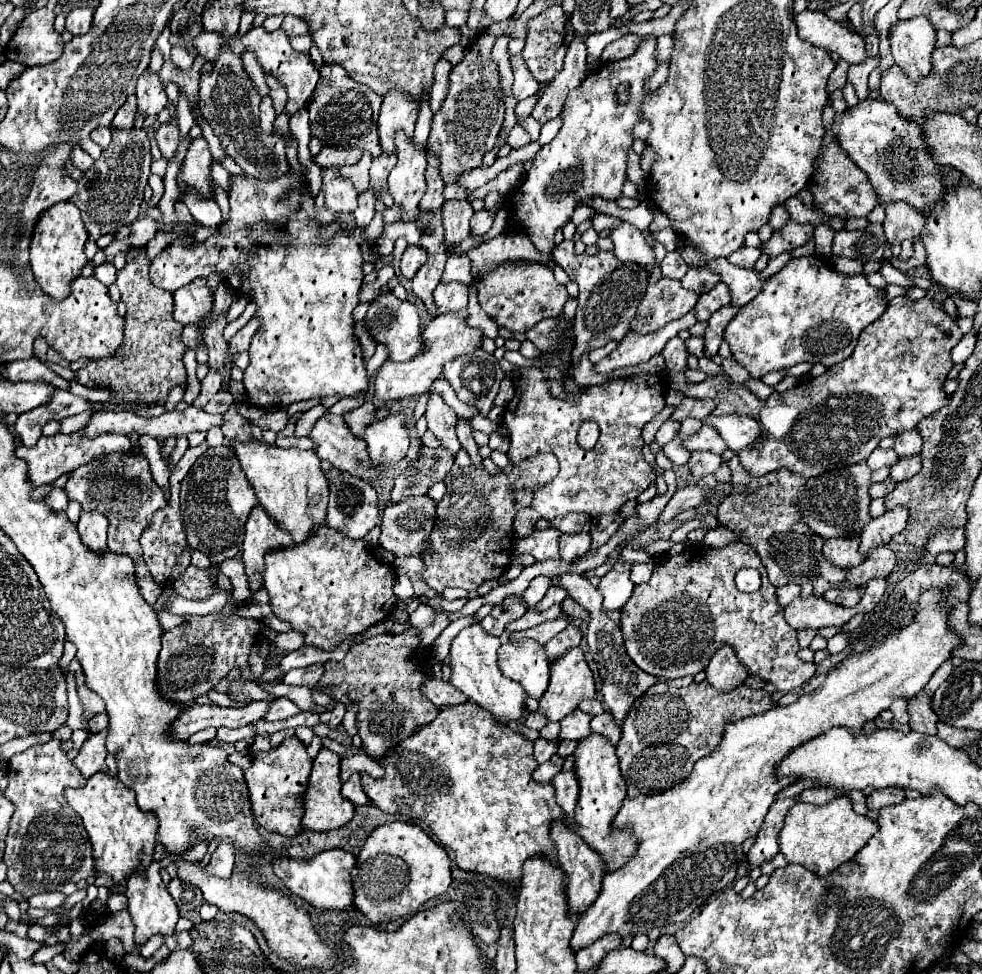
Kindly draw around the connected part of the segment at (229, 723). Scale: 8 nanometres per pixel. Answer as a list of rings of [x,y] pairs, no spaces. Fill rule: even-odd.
[[[269,701],[249,703],[245,707],[219,707],[219,705],[195,705],[187,711],[179,723],[173,725],[173,733],[177,739],[189,739],[193,733],[207,727],[237,727],[249,725],[267,715]]]

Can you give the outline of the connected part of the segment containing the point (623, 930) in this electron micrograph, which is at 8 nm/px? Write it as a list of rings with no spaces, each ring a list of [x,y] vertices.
[[[927,589],[921,593],[919,611],[913,621],[899,629],[891,631],[881,643],[871,645],[863,653],[849,655],[839,665],[835,665],[821,687],[811,691],[809,695],[799,697],[791,705],[777,705],[761,715],[751,715],[747,719],[729,723],[725,727],[725,735],[717,749],[701,757],[689,777],[679,785],[659,793],[659,795],[643,795],[637,799],[625,799],[621,811],[615,817],[615,827],[625,827],[627,823],[633,829],[633,835],[639,841],[637,855],[623,867],[613,873],[605,873],[603,889],[597,901],[577,919],[577,929],[571,939],[571,949],[579,951],[593,941],[601,939],[605,933],[619,931],[619,935],[639,935],[649,933],[653,927],[663,927],[667,923],[687,921],[701,905],[705,905],[711,895],[715,897],[727,885],[735,881],[737,869],[743,863],[743,841],[749,837],[757,837],[763,815],[769,805],[775,801],[777,793],[785,787],[797,783],[795,777],[777,777],[777,763],[797,749],[799,745],[827,733],[827,729],[845,725],[853,733],[859,733],[867,721],[873,721],[881,711],[889,709],[891,703],[903,695],[915,697],[931,679],[931,675],[945,663],[953,649],[961,647],[961,637],[953,633],[947,625],[947,615],[951,605],[941,605],[945,599],[943,589]]]

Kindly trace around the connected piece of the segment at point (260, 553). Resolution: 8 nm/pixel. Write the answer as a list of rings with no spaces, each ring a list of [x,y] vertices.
[[[255,507],[245,523],[245,541],[243,541],[243,563],[245,575],[251,579],[255,573],[263,573],[265,553],[275,549],[293,547],[293,539],[281,531],[275,521],[263,513],[261,507]]]

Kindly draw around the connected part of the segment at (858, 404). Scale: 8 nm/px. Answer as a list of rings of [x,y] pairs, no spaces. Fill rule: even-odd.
[[[897,297],[889,301],[889,307],[881,319],[863,329],[851,357],[829,367],[827,373],[813,377],[811,381],[803,381],[785,393],[779,393],[779,399],[773,397],[773,407],[768,407],[768,404],[765,407],[765,401],[755,397],[743,385],[735,385],[733,381],[723,381],[719,377],[707,377],[699,385],[689,385],[684,381],[684,373],[670,373],[670,388],[680,390],[688,397],[715,399],[717,409],[713,413],[725,415],[729,411],[737,411],[755,417],[763,434],[759,445],[751,445],[751,449],[737,453],[743,469],[749,475],[761,477],[777,469],[791,469],[793,473],[809,479],[831,469],[841,469],[843,465],[865,461],[873,453],[873,449],[879,447],[879,441],[883,437],[915,429],[923,417],[947,405],[949,395],[943,391],[943,383],[953,367],[951,349],[955,347],[955,343],[959,343],[961,337],[963,335],[957,327],[957,321],[953,321],[943,311],[941,303],[935,303],[929,297],[921,301]]]

